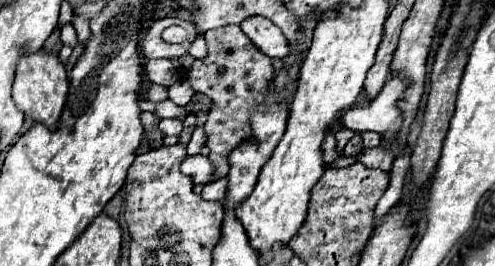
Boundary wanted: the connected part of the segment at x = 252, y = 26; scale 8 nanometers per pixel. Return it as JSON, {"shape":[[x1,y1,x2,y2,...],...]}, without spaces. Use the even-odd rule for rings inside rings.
{"shape":[[251,17,241,23,241,29,247,33,247,37,253,41,253,45,263,51,269,57,285,59,289,55,289,43,281,29,273,25,265,17]]}

